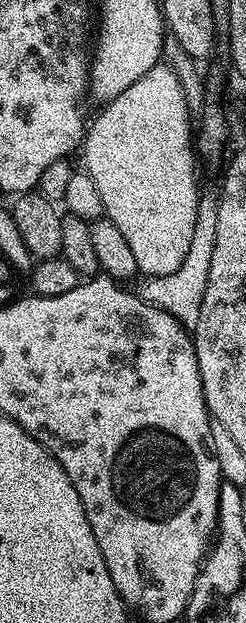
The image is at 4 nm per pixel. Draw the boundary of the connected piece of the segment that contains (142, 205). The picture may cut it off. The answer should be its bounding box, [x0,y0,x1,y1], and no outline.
[83,64,197,277]

